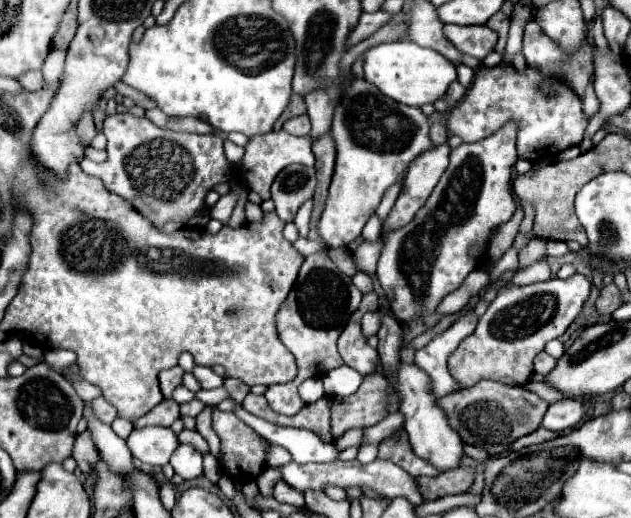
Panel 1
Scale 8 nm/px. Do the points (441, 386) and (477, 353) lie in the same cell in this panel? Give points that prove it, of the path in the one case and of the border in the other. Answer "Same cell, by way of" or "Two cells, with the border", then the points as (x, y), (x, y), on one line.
Two cells, with the border (462, 388), (448, 372), (447, 359), (460, 345), (460, 342), (474, 332), (478, 319)

